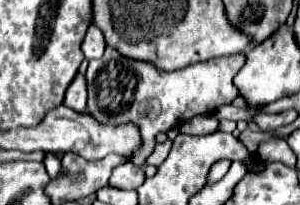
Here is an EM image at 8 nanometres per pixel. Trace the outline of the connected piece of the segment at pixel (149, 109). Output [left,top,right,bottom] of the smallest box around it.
[86,47,246,165]

